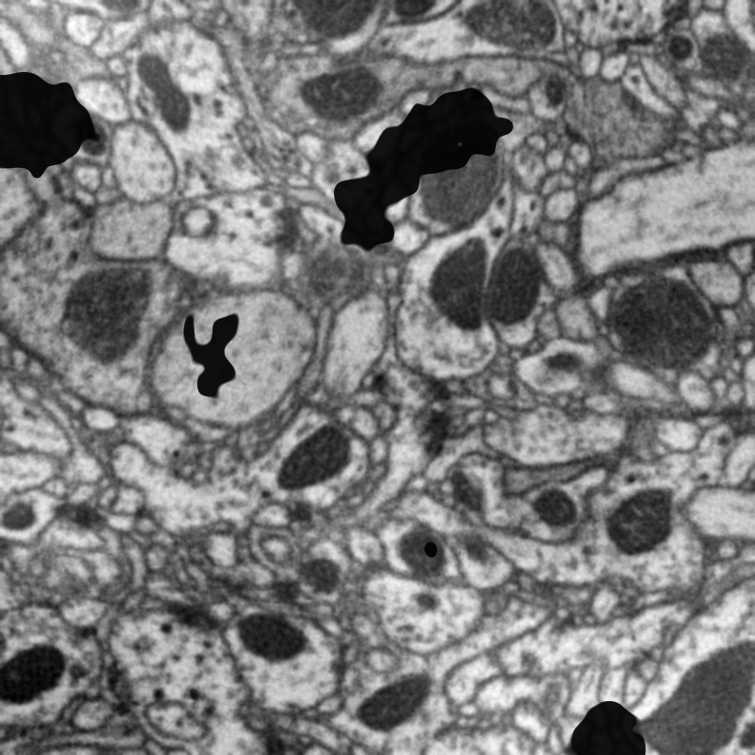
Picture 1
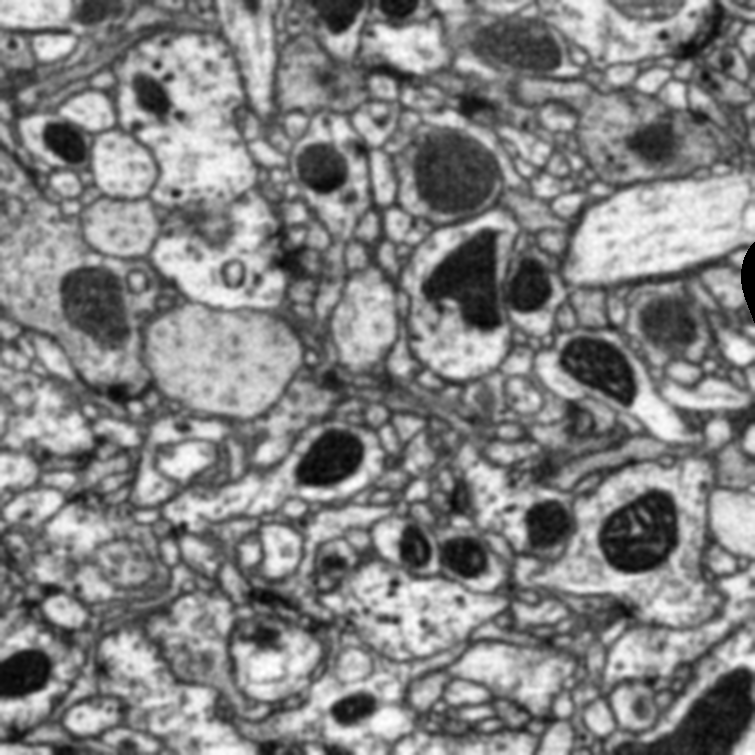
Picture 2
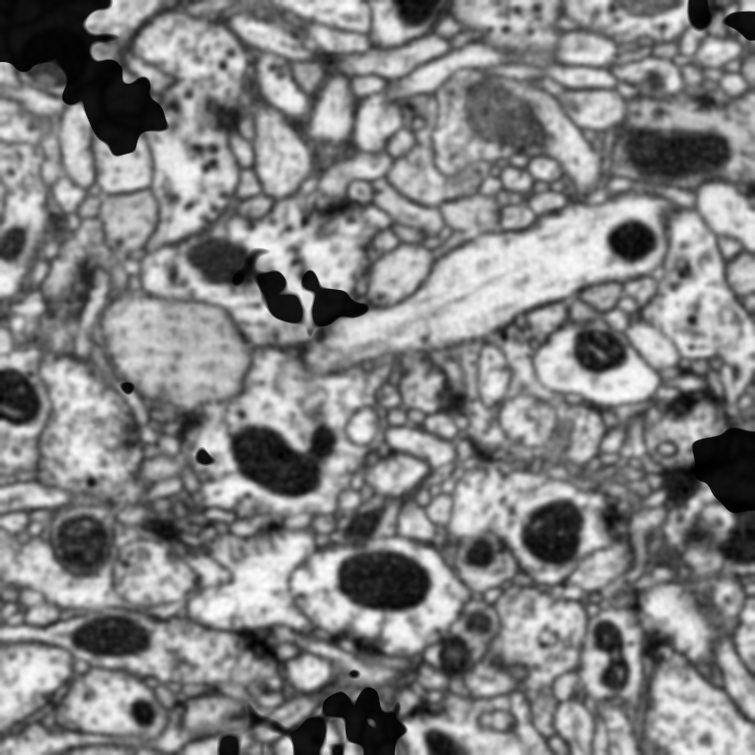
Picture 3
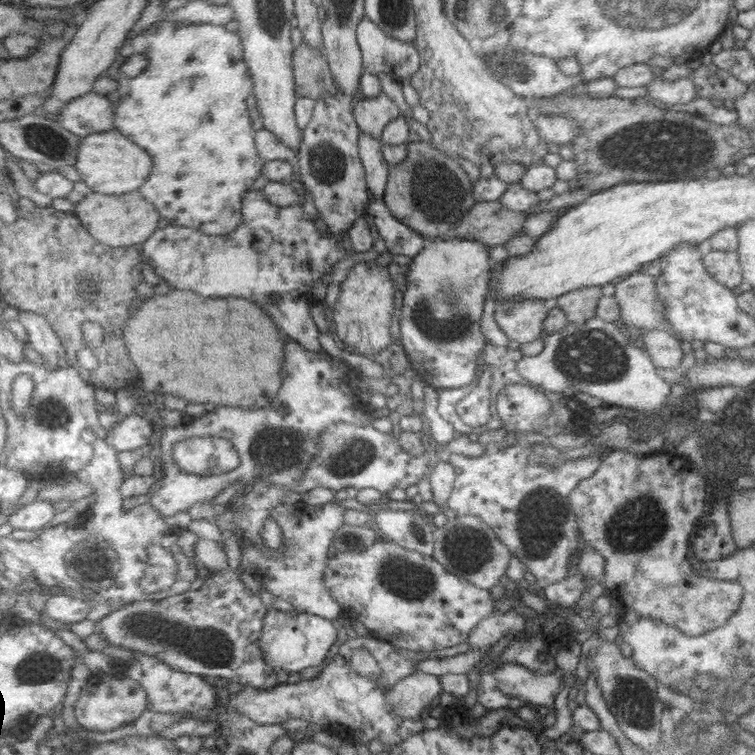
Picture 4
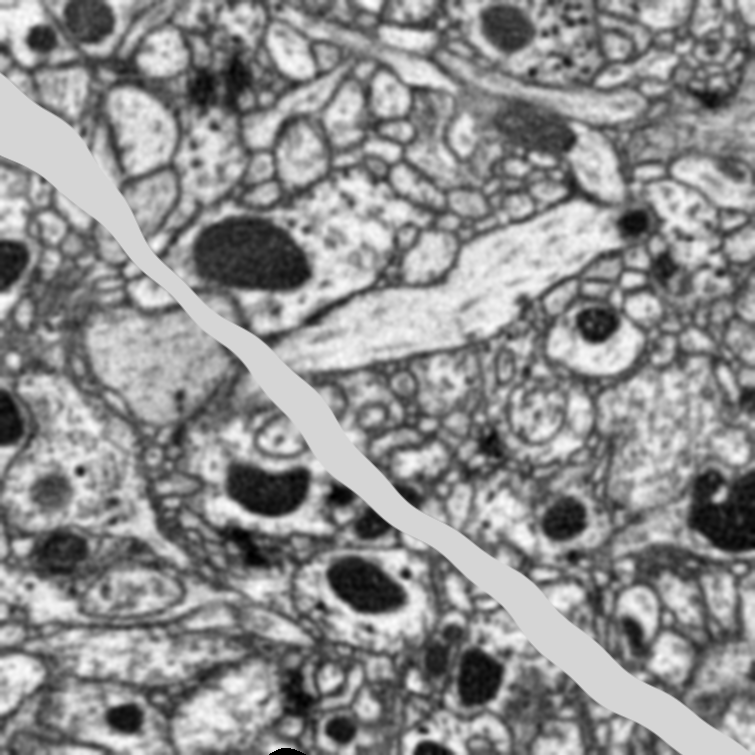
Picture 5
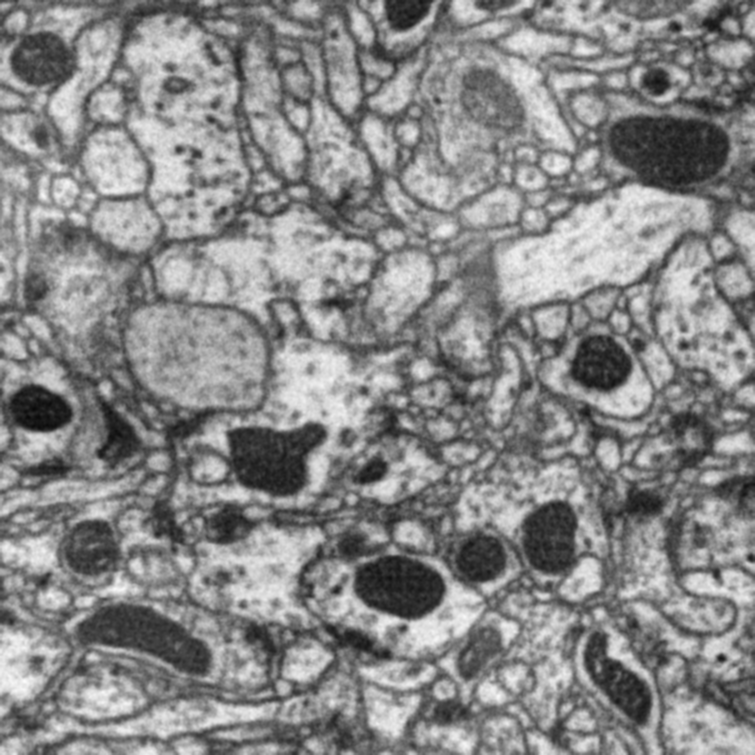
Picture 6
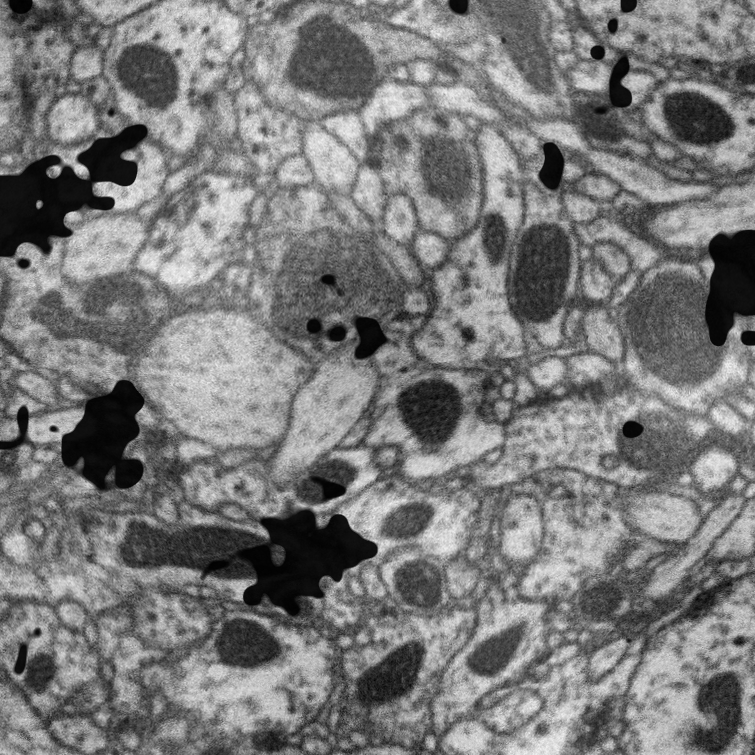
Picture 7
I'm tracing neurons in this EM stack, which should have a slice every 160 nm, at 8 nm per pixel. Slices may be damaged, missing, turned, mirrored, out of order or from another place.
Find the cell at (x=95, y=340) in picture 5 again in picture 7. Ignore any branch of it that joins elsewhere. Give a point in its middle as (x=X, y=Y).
(x=213, y=380)

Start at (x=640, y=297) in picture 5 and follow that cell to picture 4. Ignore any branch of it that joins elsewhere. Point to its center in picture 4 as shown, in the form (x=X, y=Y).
(x=665, y=348)

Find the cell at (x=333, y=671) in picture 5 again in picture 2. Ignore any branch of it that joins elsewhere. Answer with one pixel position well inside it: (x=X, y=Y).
(x=273, y=661)

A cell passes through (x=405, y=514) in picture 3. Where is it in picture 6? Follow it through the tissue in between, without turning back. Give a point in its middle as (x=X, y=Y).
(x=412, y=533)

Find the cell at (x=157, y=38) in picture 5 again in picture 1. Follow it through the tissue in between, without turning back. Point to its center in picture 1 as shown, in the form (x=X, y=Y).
(x=111, y=102)

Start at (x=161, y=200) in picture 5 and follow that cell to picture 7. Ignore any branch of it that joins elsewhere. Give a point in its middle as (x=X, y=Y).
(x=99, y=250)

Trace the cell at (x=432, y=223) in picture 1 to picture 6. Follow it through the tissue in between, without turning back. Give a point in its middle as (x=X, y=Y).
(x=429, y=179)

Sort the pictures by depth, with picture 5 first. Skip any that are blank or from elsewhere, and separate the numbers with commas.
5, 3, 6, 4, 2, 1, 7

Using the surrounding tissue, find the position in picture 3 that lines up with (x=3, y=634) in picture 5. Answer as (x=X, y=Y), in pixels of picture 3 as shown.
(x=29, y=623)

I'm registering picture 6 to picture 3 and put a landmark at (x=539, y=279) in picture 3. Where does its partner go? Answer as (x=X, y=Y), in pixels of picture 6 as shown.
(x=549, y=281)

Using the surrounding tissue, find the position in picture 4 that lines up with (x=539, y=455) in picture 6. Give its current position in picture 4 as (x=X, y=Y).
(x=525, y=446)

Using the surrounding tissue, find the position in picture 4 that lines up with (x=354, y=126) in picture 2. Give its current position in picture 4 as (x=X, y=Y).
(x=353, y=125)

